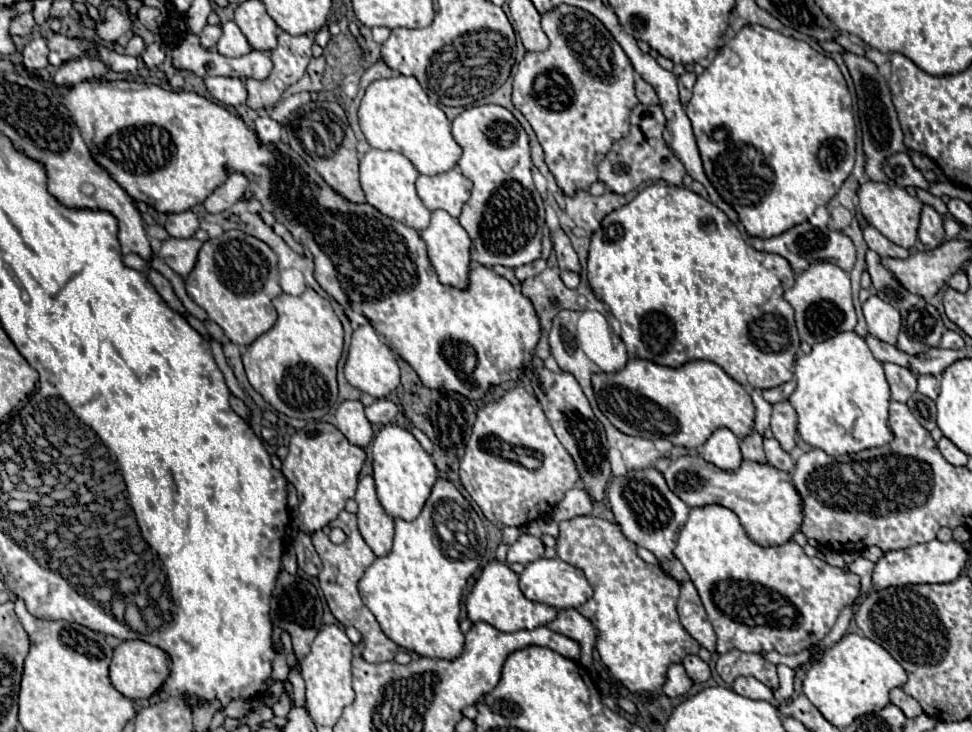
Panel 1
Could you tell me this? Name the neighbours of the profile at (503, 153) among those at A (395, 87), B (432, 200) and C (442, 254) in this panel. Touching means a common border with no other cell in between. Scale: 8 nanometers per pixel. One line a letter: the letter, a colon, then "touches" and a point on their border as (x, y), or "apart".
A: touches (457, 144)
B: touches (470, 189)
C: touches (469, 238)

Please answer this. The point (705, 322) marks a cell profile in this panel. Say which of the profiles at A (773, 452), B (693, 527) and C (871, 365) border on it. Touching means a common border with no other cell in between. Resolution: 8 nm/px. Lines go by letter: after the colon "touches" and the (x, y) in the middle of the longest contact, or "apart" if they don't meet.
A: apart
B: apart
C: touches (793, 365)

